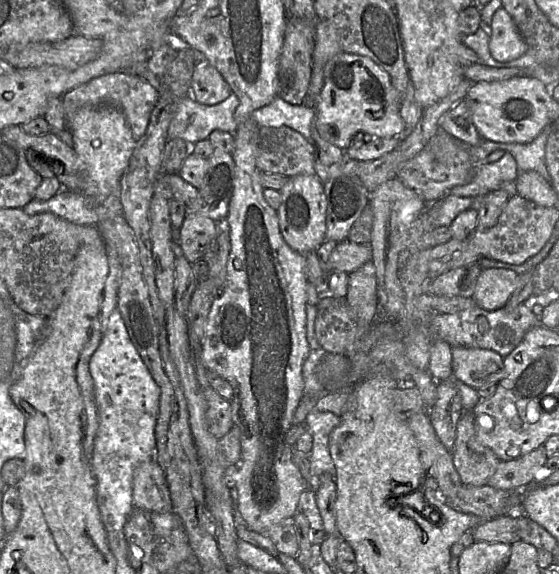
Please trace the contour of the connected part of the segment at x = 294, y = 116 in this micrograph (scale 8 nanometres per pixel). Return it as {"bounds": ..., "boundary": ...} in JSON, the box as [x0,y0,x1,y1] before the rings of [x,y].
{"bounds":[251,96,315,144],"boundary":[[[276,96],[273,101],[255,110],[251,119],[258,127],[288,126],[301,133],[311,144],[311,123],[315,117],[315,108],[312,105],[293,105]]]}

